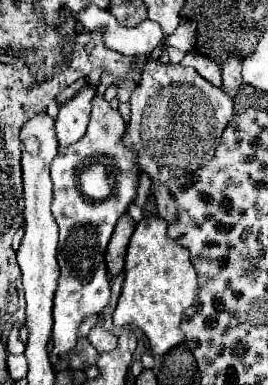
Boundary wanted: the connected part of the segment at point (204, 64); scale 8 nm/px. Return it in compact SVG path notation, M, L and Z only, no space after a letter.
M190 51L190 53L184 55L184 59L182 59L180 63L194 67L206 81L210 81L210 83L216 85L216 87L222 87L222 73L220 73L220 67L218 67L212 59L204 57L204 55L196 55L196 53Z

